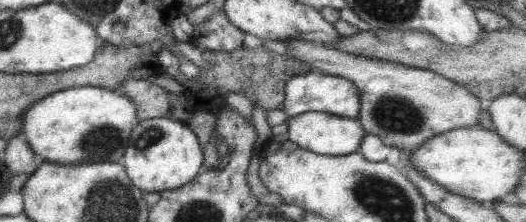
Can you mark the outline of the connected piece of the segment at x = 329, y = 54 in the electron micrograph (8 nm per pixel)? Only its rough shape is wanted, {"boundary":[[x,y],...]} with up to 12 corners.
{"boundary":[[264,40],[359,91],[366,134],[413,150],[481,121],[467,87],[327,44]]}

